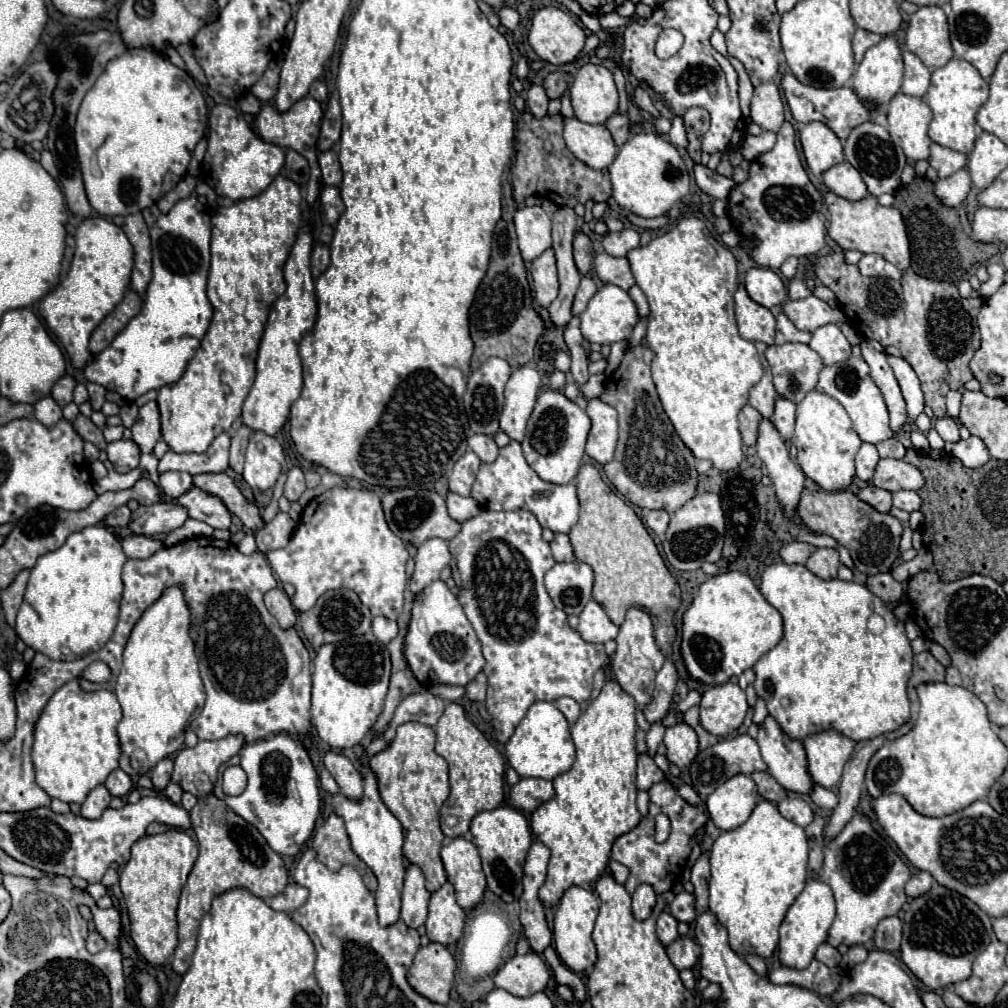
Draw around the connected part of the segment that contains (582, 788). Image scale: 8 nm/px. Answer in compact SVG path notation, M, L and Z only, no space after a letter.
M607 679L599 697L589 703L571 727L577 759L567 773L553 779L555 797L539 805L531 815L533 833L551 851L547 879L539 889L543 905L557 905L561 895L573 885L593 883L607 867L613 841L641 821L635 803L635 767L639 757L635 749L635 711L633 697L615 679Z

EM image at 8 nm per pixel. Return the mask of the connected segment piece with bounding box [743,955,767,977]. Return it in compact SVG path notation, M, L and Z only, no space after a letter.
M745 955L743 959L747 961L747 965L749 965L749 967L751 967L751 969L753 969L753 971L755 971L757 975L761 975L761 977L763 977L763 975L767 973L767 967L765 967L765 961L763 961L761 957L757 957L757 955Z

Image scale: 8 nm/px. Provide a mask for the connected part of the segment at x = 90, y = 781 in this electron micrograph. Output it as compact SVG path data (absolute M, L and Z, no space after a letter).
M69 681L57 689L35 721L33 765L37 785L49 797L81 805L87 793L105 783L107 775L119 767L119 721L121 707L113 691L99 689L87 693L77 681Z

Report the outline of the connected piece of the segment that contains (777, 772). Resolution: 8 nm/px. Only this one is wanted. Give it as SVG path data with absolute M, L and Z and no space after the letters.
M767 715L759 725L757 743L767 763L767 771L793 793L809 793L813 789L813 781L807 773L807 757L801 741L791 739L783 733L777 721Z

